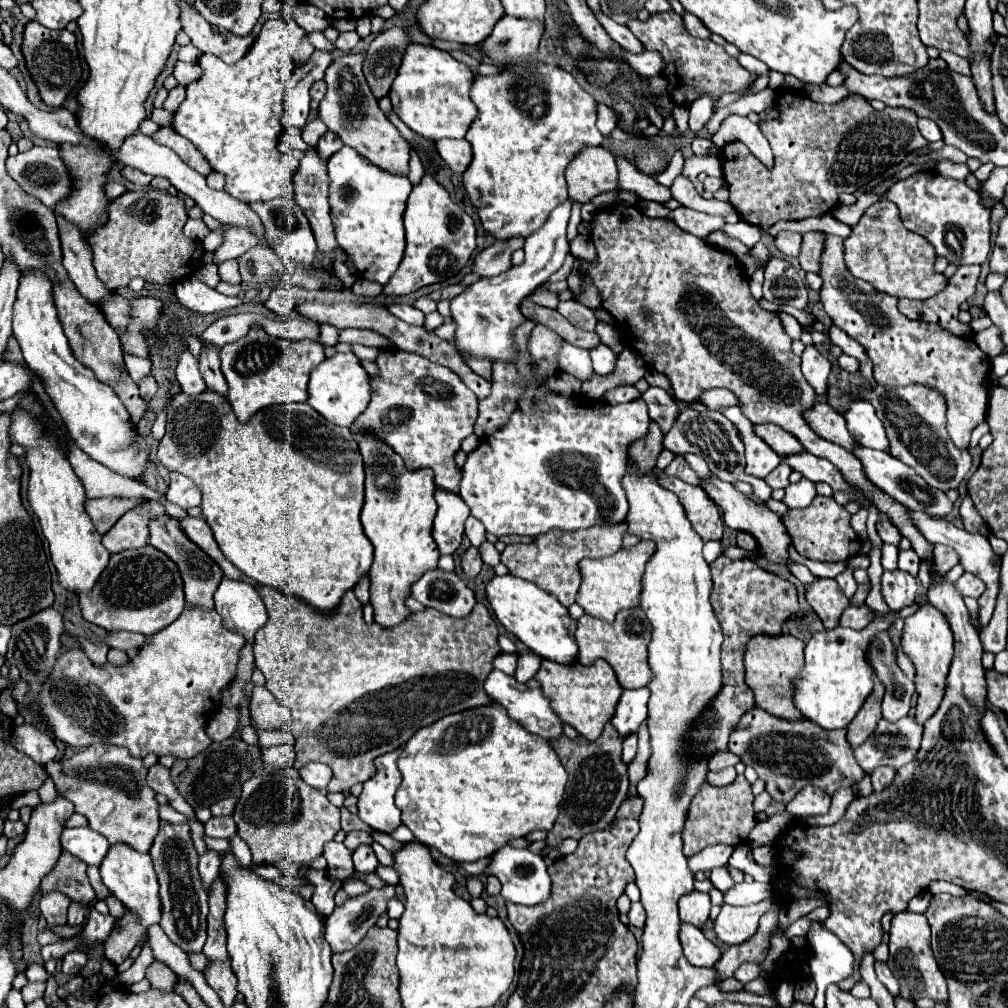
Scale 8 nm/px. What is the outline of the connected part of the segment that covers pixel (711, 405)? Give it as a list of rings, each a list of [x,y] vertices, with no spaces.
[[[711,388],[701,392],[699,400],[695,400],[699,404],[705,404],[709,410],[721,410],[721,408],[729,408],[729,406],[737,406],[739,400],[733,392],[725,390],[725,388]]]

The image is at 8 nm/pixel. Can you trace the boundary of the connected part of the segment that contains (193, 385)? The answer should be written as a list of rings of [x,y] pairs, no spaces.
[[[183,348],[179,352],[175,374],[177,374],[175,378],[181,384],[181,390],[185,394],[197,394],[197,392],[205,390],[205,382],[201,380],[201,374],[199,374],[199,360],[195,354],[191,354],[189,348]]]

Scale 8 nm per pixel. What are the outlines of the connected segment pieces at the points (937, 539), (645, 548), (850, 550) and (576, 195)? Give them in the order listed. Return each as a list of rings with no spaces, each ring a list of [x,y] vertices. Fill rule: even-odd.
[[[907,508],[907,514],[909,518],[913,520],[913,524],[921,530],[921,534],[931,542],[931,544],[945,544],[949,548],[953,548],[957,554],[959,554],[959,564],[967,570],[967,572],[973,572],[975,576],[979,576],[983,582],[985,582],[985,592],[981,594],[981,598],[977,600],[979,602],[979,610],[981,610],[981,624],[989,624],[989,618],[993,614],[993,608],[995,608],[995,602],[997,602],[997,596],[999,596],[999,576],[1001,576],[1001,564],[999,564],[999,554],[991,548],[987,536],[981,536],[981,534],[973,534],[973,532],[965,532],[963,528],[957,528],[953,526],[951,522],[943,520],[943,518],[933,518],[925,512],[915,512],[915,510],[909,510]]]
[[[651,540],[639,542],[631,548],[621,548],[613,556],[607,558],[585,558],[579,562],[581,572],[581,588],[577,594],[577,604],[585,610],[585,614],[595,616],[605,622],[613,622],[615,614],[623,608],[633,608],[639,604],[641,592],[641,576],[649,556],[653,554],[655,544]]]
[[[815,496],[807,508],[791,510],[783,522],[785,522],[785,526],[793,538],[793,544],[801,556],[811,558],[811,560],[839,562],[839,560],[847,560],[855,554],[859,554],[859,550],[863,546],[859,536],[851,528],[849,520],[851,520],[851,514],[843,506],[839,506],[833,496],[829,496],[829,498]]]
[[[585,146],[565,170],[569,198],[589,202],[593,196],[617,188],[615,158],[603,146]]]

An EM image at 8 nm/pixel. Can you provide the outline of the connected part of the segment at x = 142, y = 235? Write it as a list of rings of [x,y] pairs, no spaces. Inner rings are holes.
[[[159,190],[125,192],[109,202],[107,222],[91,232],[89,246],[93,248],[93,266],[97,278],[115,292],[129,286],[137,276],[157,284],[175,284],[195,274],[203,260],[203,246],[183,234],[187,220],[185,202],[177,196]]]

